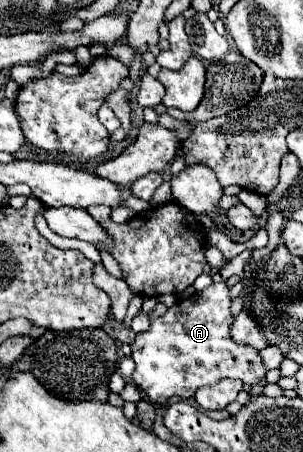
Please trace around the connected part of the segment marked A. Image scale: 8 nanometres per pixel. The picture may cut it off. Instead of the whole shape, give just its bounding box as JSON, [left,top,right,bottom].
[131,283,265,405]

